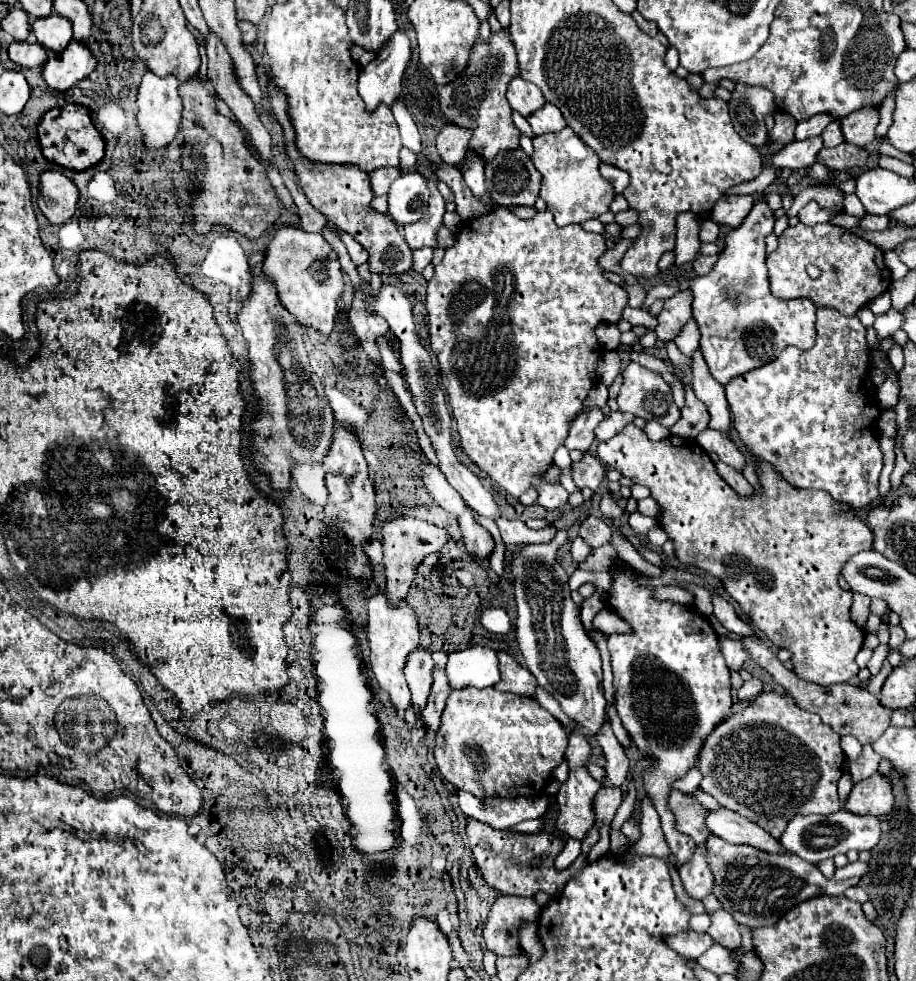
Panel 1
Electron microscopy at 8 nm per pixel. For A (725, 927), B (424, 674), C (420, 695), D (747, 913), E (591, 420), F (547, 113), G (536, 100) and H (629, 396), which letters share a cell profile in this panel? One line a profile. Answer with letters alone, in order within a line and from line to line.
A
B C
D
E
F
G
H

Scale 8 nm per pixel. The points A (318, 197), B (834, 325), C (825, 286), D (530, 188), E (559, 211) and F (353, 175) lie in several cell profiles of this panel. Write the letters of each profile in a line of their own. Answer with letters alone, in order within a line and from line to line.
A F
B
C
D
E

